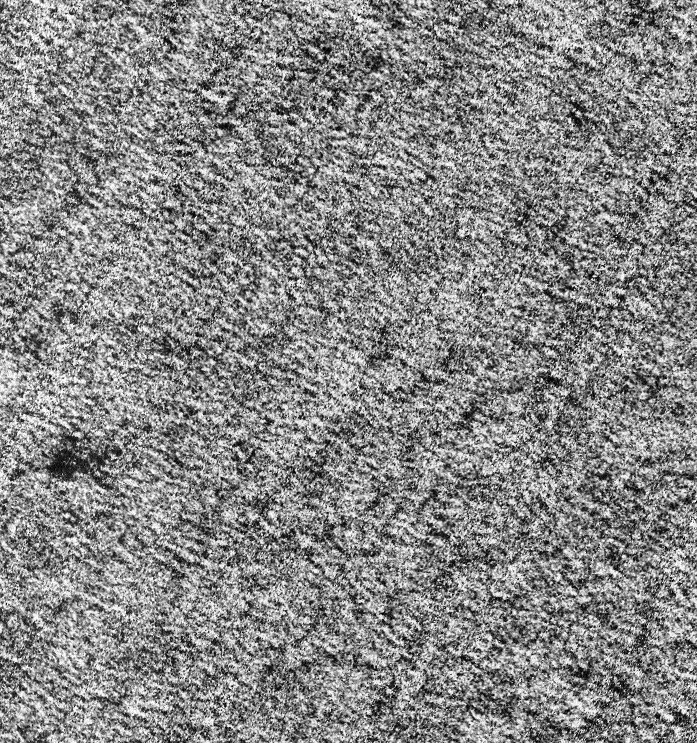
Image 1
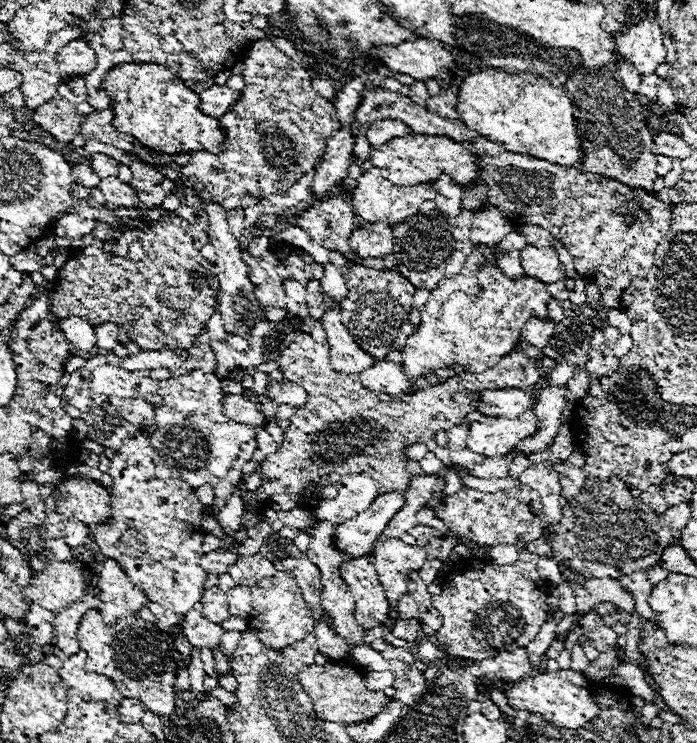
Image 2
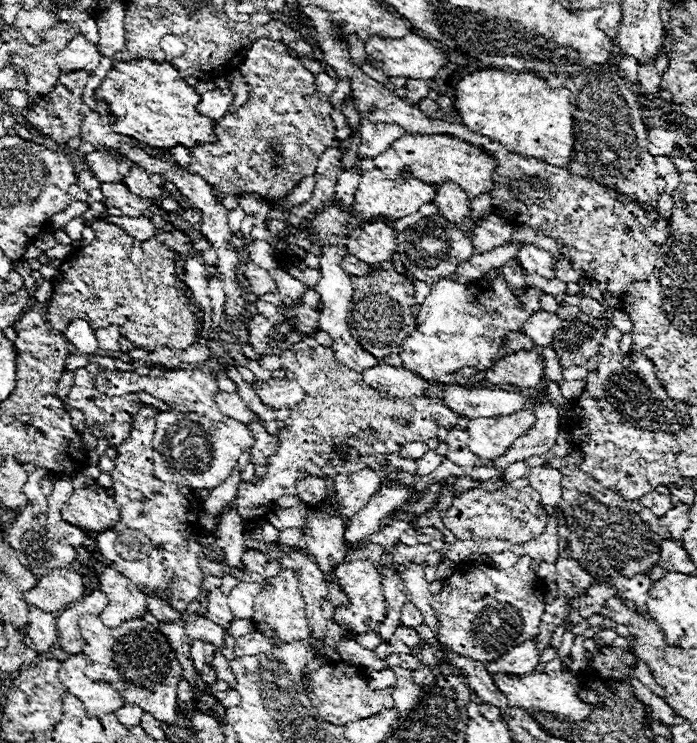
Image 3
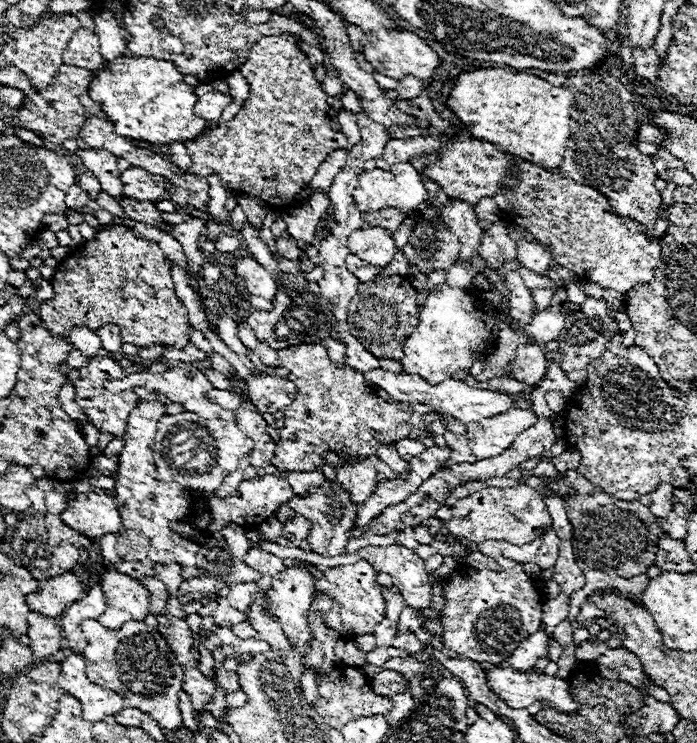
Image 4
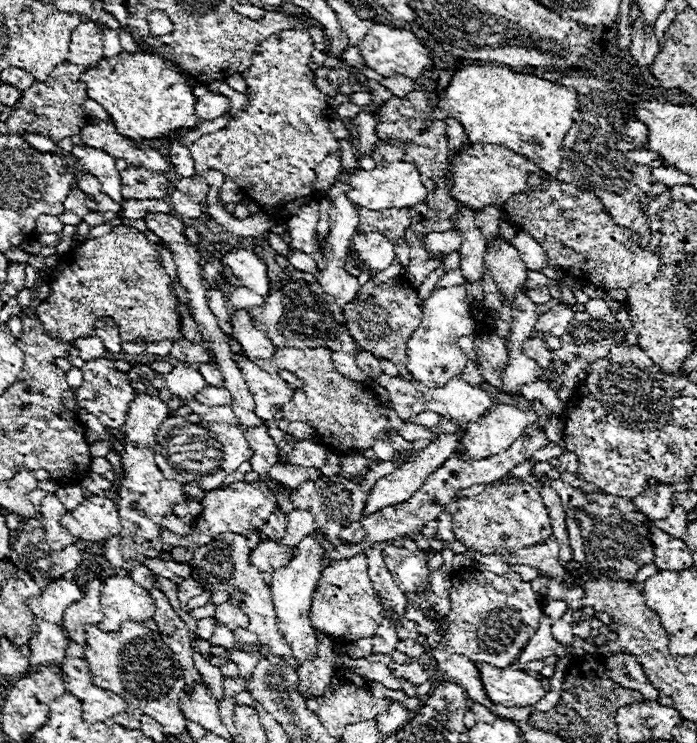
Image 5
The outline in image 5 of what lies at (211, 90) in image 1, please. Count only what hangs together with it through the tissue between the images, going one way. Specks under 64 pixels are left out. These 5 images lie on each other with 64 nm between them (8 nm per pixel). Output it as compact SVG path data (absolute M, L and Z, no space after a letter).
M206 92L196 100L196 116L200 120L216 120L228 108L230 108L230 98L216 92Z

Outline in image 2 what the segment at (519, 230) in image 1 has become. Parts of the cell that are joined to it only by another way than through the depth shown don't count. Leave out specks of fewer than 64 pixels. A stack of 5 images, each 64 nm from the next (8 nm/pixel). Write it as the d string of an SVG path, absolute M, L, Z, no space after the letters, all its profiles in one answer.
M513 229L512 232L508 232L508 236L504 236L504 240L500 242L500 248L502 248L502 250L510 250L510 248L522 250L526 245L528 245L528 242L524 234L520 234L520 232L515 229Z

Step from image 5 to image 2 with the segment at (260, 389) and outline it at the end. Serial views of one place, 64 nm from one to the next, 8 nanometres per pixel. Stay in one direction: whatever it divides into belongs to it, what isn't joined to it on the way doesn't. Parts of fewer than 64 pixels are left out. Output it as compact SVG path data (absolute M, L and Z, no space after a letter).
M280 380L280 382L268 384L268 392L276 398L278 404L300 406L302 402L306 402L306 392L304 392L304 388L300 388L300 386L294 384L294 382L288 382L288 380Z

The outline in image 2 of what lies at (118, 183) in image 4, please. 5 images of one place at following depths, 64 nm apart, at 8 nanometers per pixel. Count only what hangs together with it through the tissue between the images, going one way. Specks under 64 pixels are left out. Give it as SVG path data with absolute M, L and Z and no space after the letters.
M94 154L90 158L90 166L94 168L94 172L98 176L118 176L118 168L120 168L120 162L106 156L106 154Z

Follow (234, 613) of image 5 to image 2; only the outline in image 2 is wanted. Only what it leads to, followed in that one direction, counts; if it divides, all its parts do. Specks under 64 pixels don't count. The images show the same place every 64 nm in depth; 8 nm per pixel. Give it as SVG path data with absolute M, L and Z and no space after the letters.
M210 588L202 594L200 598L200 604L202 604L202 614L210 620L210 622L216 622L220 624L222 620L226 620L230 616L230 610L228 610L228 598L226 594L220 590L220 588Z

